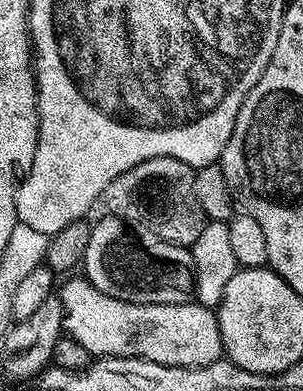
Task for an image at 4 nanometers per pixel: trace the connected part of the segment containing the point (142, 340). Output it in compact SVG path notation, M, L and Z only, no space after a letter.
M83 276L71 278L69 277L69 282L64 287L61 285L58 290L58 301L63 311L62 330L67 337L82 344L82 348L86 348L86 352L93 356L145 358L163 366L209 366L221 361L224 345L213 307L201 306L195 300L182 304L134 304L118 300L114 296L106 296L106 292L98 292L98 288L94 288L94 284L90 284Z

